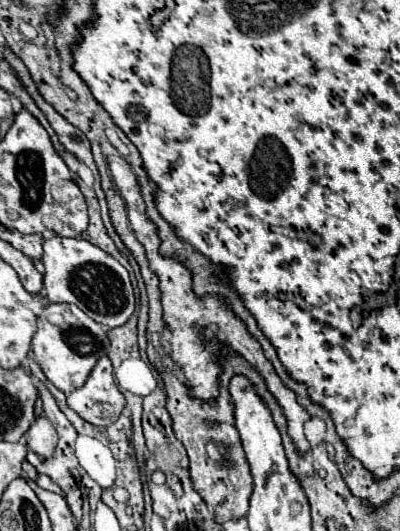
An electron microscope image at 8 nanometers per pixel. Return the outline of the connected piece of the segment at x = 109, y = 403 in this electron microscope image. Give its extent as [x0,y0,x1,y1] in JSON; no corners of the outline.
[67,356,125,426]

